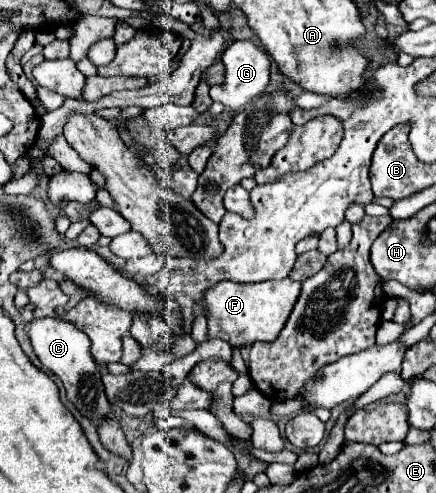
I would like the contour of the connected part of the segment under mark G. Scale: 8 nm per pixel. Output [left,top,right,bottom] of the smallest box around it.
[210,40,270,108]

